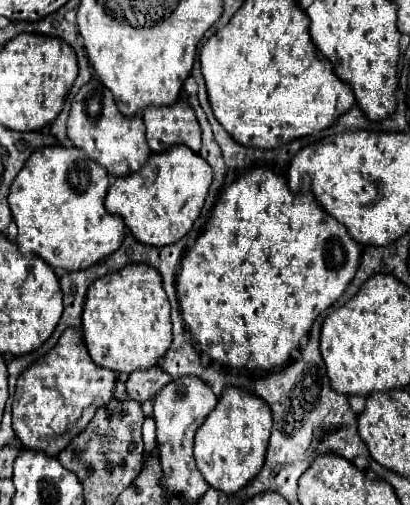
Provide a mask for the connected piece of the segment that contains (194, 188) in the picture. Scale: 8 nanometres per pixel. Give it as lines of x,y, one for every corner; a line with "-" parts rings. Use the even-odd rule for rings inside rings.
177,145
169,151
153,153
141,171
115,179
109,187
105,209
121,215
139,243
151,247
173,245
191,231
193,223
201,215
211,181
213,171
209,163
189,151
189,147

